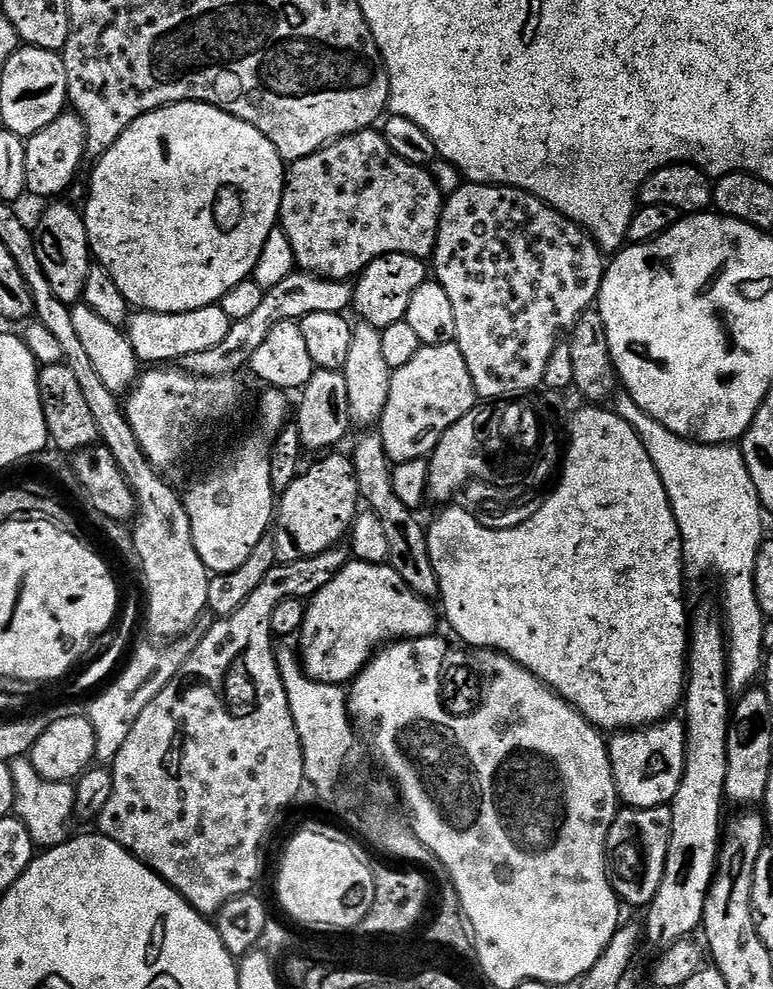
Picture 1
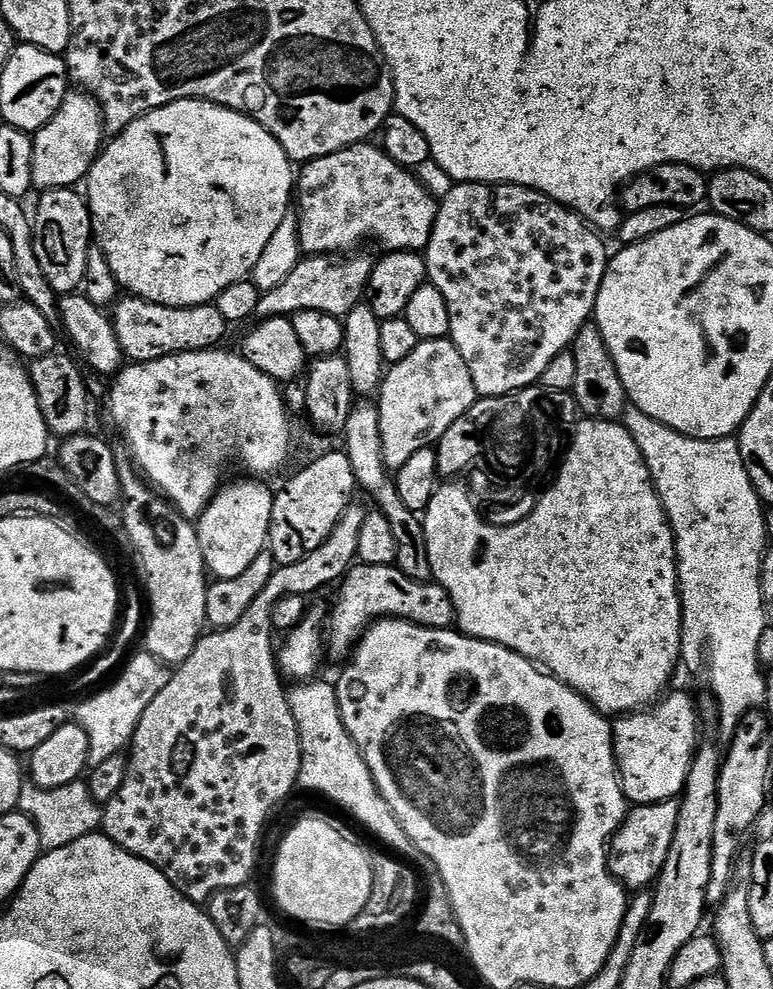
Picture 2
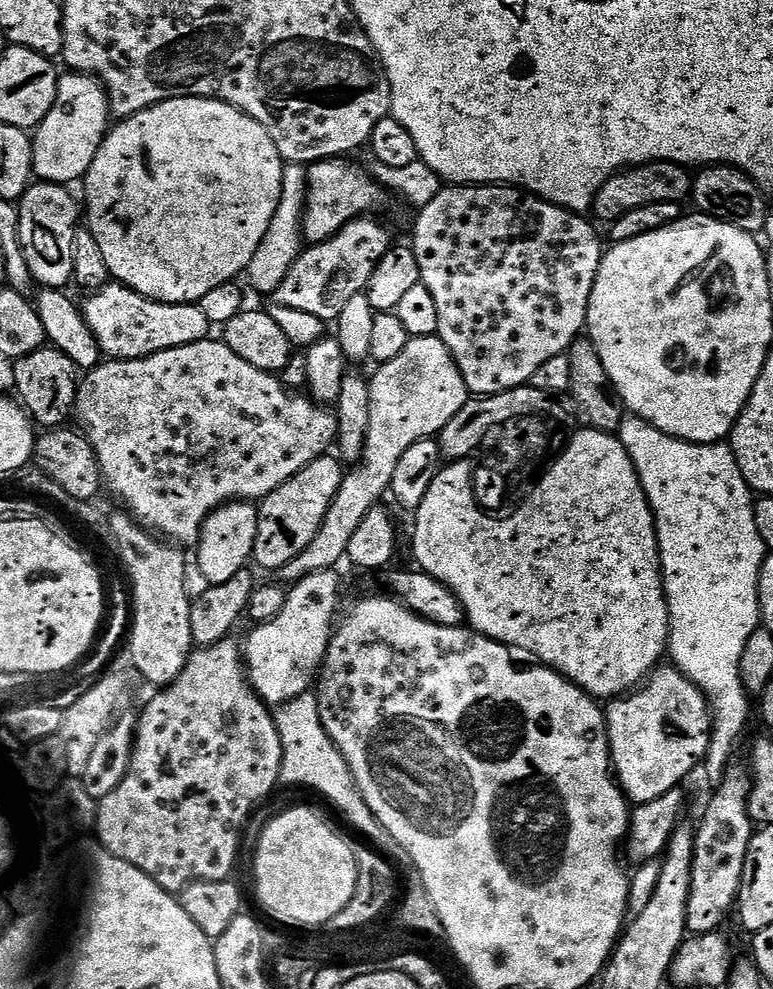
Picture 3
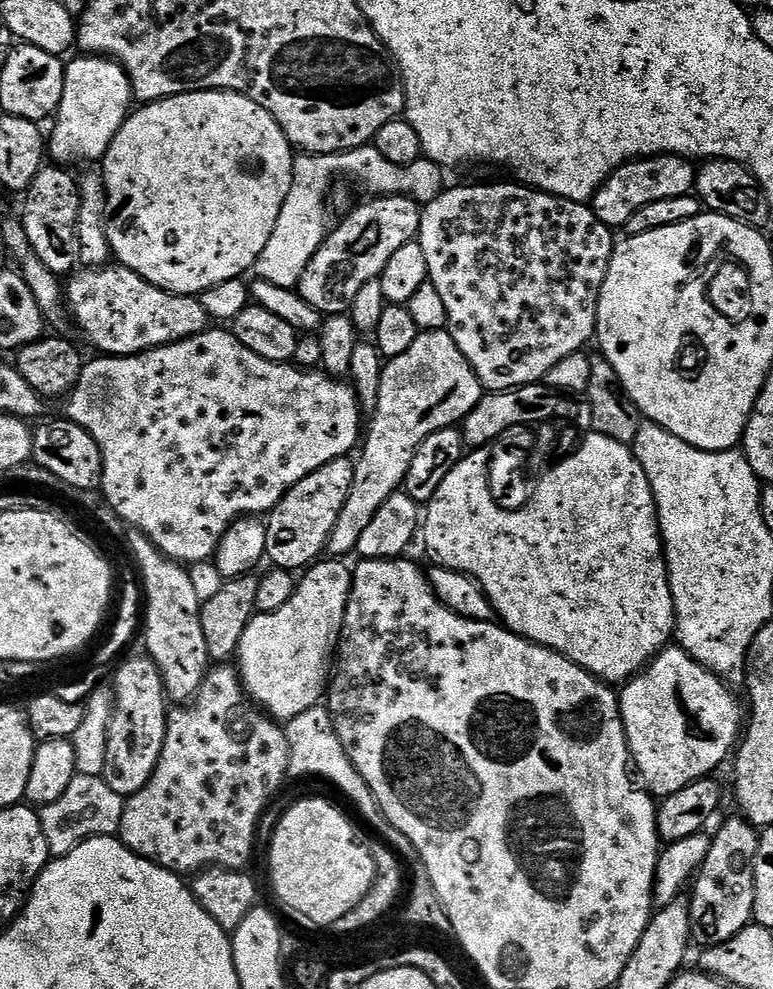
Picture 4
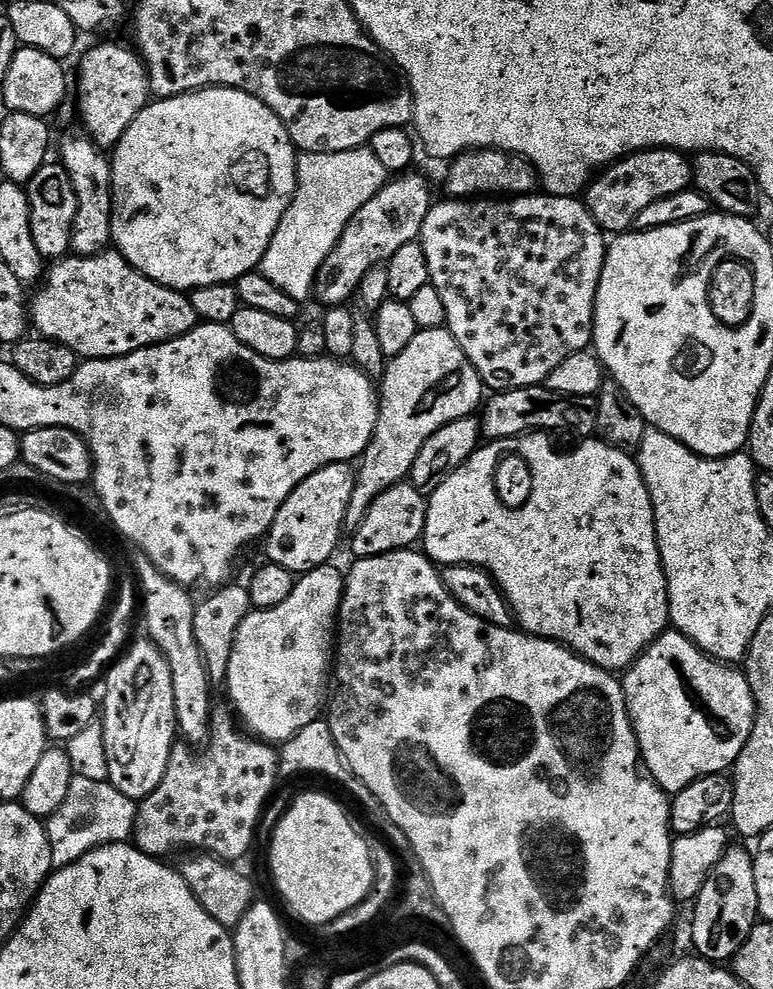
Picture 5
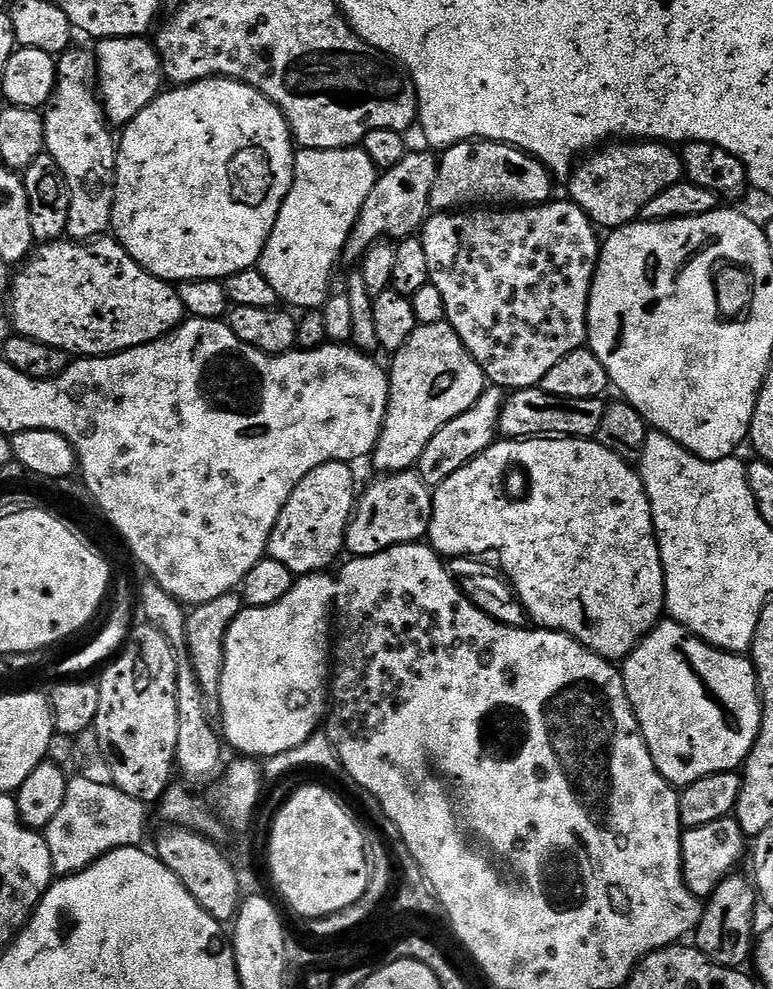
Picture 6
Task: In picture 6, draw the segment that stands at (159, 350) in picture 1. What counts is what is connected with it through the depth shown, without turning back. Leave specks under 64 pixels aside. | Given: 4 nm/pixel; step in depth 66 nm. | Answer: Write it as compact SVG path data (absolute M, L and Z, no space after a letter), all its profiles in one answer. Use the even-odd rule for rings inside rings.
M61 238L41 243L31 257L15 269L6 312L12 315L11 331L15 335L61 348L80 358L113 356L115 352L152 344L173 332L186 319L179 291L169 281L159 280L138 266L115 238L97 238L88 243Z

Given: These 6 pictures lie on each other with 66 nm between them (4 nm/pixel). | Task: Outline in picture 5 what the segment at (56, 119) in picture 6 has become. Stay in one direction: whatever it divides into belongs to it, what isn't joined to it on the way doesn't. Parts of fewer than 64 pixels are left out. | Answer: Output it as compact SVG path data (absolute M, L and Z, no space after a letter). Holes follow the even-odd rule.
M83 139L66 141L58 160L70 176L78 202L72 227L72 252L77 256L96 256L109 251L112 244L112 161L91 139Z

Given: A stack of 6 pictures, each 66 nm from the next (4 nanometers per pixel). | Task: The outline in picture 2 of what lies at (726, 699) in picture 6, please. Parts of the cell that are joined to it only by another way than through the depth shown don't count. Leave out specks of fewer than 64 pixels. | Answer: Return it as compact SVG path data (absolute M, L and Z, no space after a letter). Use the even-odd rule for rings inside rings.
M671 692L655 704L627 713L612 724L612 749L616 752L620 786L636 806L674 800L683 793L701 739L697 701L684 692Z

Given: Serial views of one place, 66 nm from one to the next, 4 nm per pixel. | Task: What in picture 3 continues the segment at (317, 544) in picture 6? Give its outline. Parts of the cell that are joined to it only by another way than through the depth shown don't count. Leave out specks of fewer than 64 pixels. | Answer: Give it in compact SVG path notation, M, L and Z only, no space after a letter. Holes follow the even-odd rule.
M325 454L308 464L297 476L284 483L277 492L267 497L262 504L262 523L258 560L272 570L279 570L286 562L298 558L316 541L324 519L332 508L340 487L344 485L346 468L335 455Z

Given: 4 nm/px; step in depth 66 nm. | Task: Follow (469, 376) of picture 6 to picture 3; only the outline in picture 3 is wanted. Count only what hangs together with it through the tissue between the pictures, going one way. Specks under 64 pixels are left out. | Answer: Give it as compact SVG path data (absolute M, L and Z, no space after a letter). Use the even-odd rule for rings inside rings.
M439 335L409 339L406 350L402 350L398 358L383 361L379 368L380 373L370 380L373 420L362 466L356 468L358 470L353 476L352 473L345 475L344 485L340 487L316 541L306 546L298 558L279 568L278 576L284 580L304 580L315 572L336 568L339 560L348 556L348 547L358 534L358 528L381 503L384 492L386 496L391 489L402 456L418 442L439 437L440 431L469 402L470 391L460 366L452 357L447 342Z

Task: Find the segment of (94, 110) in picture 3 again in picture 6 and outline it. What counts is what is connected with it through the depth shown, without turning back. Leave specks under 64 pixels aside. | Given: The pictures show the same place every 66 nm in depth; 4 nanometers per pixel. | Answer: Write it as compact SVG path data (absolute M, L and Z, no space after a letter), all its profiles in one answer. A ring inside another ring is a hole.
M127 36L99 41L95 47L96 78L104 114L109 125L129 124L162 91L160 56L156 52L156 45L142 36Z

